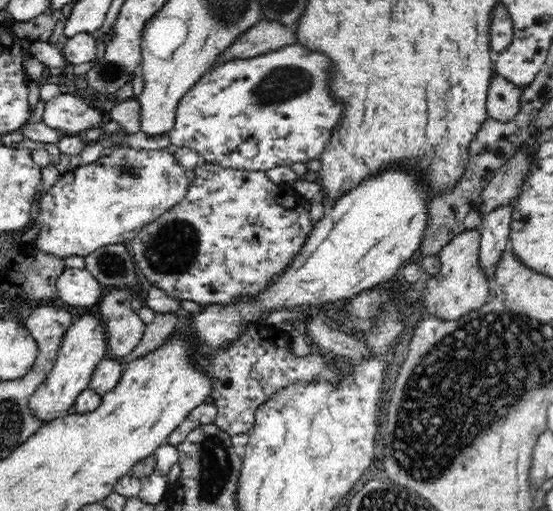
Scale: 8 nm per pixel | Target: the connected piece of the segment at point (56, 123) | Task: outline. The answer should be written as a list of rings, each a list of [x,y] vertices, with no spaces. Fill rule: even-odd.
[[[61,93],[48,100],[42,116],[45,125],[68,135],[80,135],[99,127],[103,116],[97,108],[73,93]]]

